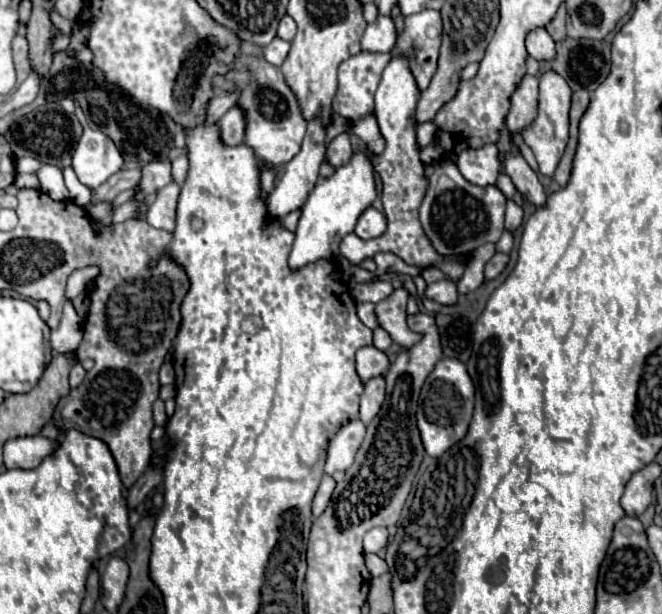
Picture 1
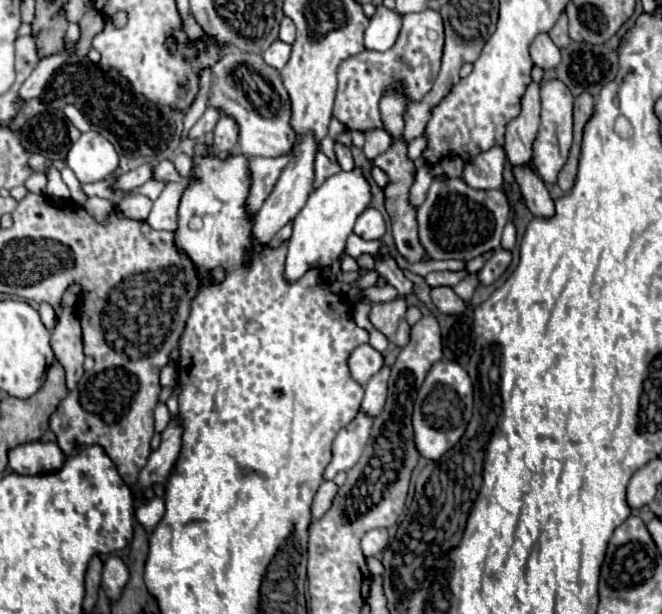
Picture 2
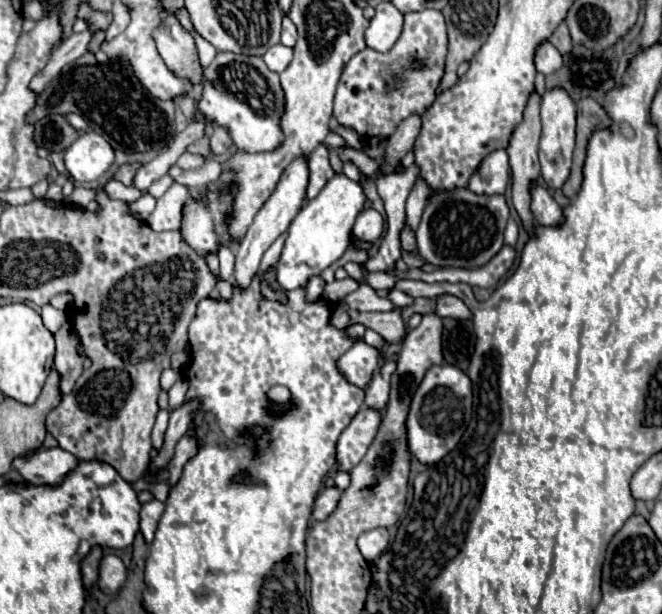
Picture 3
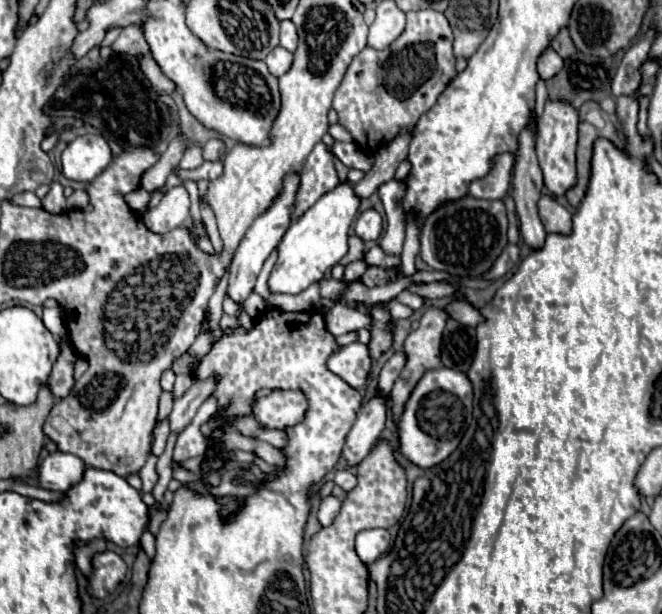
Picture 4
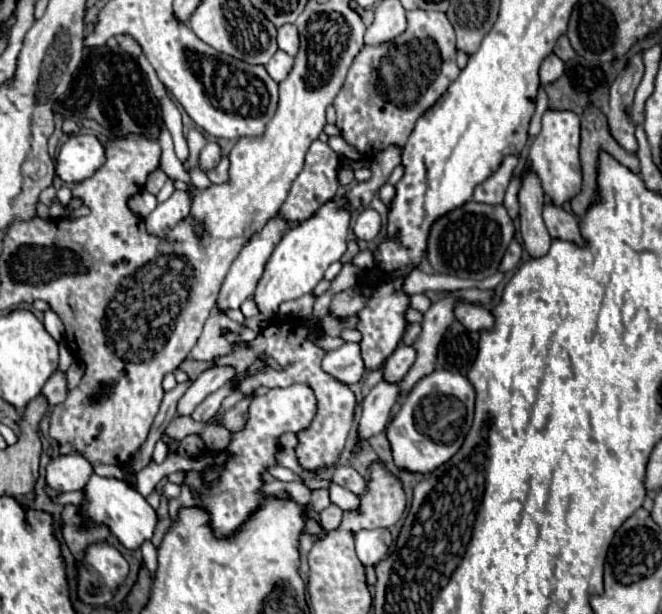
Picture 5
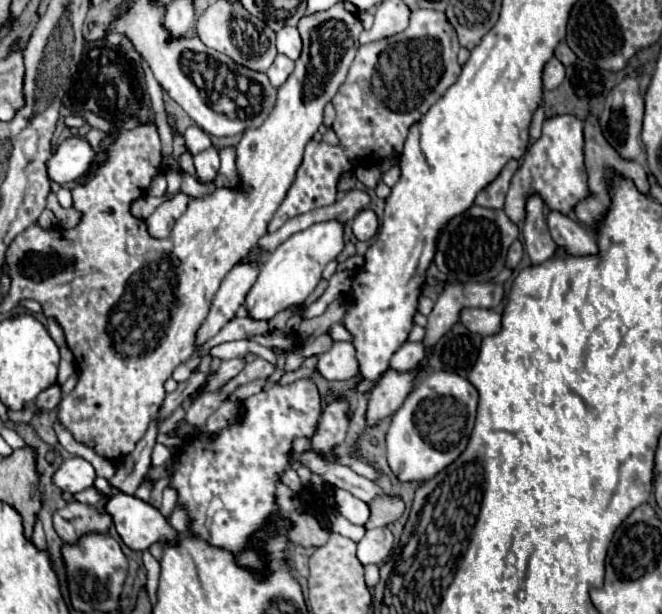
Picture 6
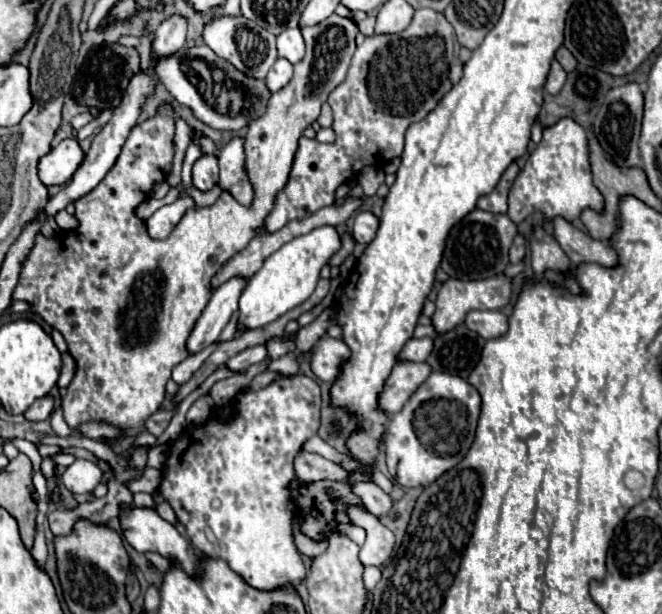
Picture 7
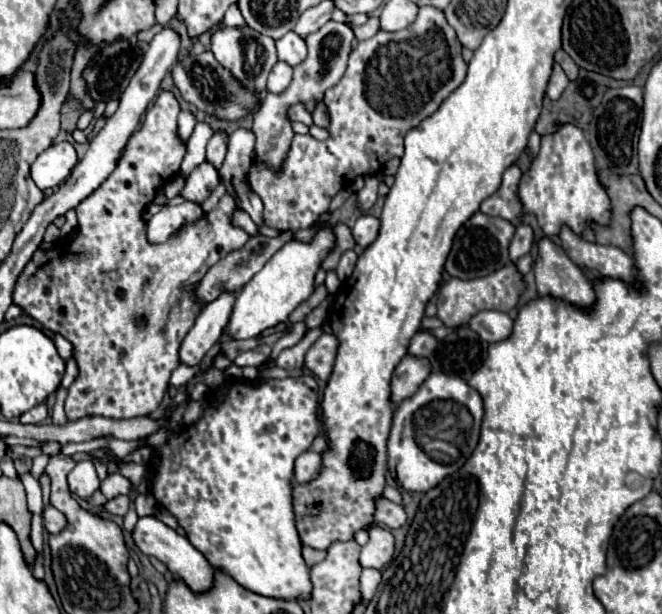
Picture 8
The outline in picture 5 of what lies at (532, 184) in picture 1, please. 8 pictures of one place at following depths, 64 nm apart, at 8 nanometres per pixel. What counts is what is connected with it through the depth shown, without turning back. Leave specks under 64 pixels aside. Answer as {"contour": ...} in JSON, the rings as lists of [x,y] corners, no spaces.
{"contour":[[[546,204],[542,216],[544,216],[546,228],[552,238],[566,240],[566,242],[572,242],[578,246],[586,246],[586,240],[580,234],[578,220],[570,212],[566,212],[564,208],[556,208],[554,204]]]}

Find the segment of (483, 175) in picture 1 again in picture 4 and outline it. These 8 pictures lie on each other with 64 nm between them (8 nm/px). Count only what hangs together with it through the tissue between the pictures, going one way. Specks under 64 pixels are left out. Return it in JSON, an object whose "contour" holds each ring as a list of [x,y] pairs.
{"contour":[[[500,154],[496,158],[492,172],[484,180],[472,182],[470,196],[478,198],[478,200],[502,200],[508,194],[512,170],[514,170],[514,156]]]}

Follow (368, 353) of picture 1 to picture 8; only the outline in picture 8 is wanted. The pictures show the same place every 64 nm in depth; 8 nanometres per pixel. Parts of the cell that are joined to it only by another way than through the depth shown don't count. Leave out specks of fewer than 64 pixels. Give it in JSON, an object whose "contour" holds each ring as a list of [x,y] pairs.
{"contour":[[[320,334],[320,338],[308,348],[304,356],[304,366],[318,378],[328,380],[336,360],[338,340],[332,334]]]}

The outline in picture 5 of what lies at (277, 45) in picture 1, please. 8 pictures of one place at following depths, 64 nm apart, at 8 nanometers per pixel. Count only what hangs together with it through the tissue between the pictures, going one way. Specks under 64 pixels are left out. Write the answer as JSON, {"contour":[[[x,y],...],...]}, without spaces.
{"contour":[[[278,50],[272,56],[272,60],[266,64],[266,70],[268,70],[268,74],[272,76],[274,82],[282,82],[288,76],[288,72],[292,70],[292,66],[294,66],[294,58],[288,56],[286,52]]]}

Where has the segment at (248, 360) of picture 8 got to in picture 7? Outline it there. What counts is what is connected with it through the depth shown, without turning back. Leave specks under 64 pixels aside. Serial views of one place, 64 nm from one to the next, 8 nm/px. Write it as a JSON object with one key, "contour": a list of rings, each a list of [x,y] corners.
{"contour":[[[260,344],[260,346],[246,348],[244,352],[236,354],[234,358],[230,358],[230,360],[226,362],[226,366],[228,366],[230,370],[242,372],[242,370],[246,370],[246,368],[248,368],[248,366],[252,366],[252,364],[262,362],[266,356],[268,356],[268,350],[266,350],[266,346],[264,346],[264,344]]]}

